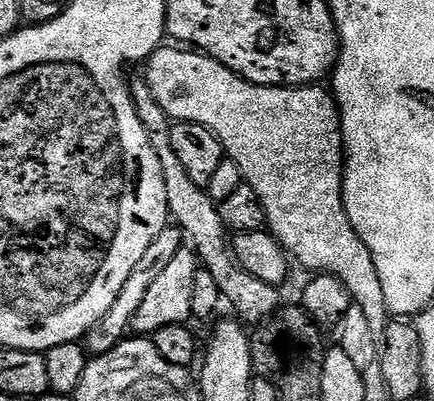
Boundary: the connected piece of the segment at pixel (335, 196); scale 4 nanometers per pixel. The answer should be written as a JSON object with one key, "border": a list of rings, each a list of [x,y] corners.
{"border":[[[170,46],[174,48],[166,47],[159,47],[158,51],[152,53],[150,59],[145,61],[146,76],[144,76],[144,83],[152,88],[153,97],[156,98],[156,102],[163,108],[170,120],[174,122],[192,122],[205,128],[211,128],[214,131],[216,138],[222,144],[223,153],[242,171],[243,181],[250,184],[252,190],[256,190],[256,198],[260,198],[260,202],[264,206],[266,228],[270,235],[278,239],[280,246],[297,267],[299,264],[300,267],[307,268],[307,273],[310,274],[325,274],[340,278],[340,282],[344,282],[344,286],[348,290],[351,301],[360,305],[361,308],[367,310],[375,310],[374,308],[385,309],[384,289],[380,286],[380,274],[376,274],[376,262],[372,262],[372,254],[368,250],[368,246],[364,246],[364,242],[360,242],[360,234],[356,234],[356,230],[352,230],[352,222],[348,222],[348,214],[344,210],[344,198],[342,197],[342,174],[344,171],[342,119],[338,113],[338,103],[334,101],[333,95],[327,89],[325,92],[322,86],[269,88],[268,86],[253,84],[244,77],[236,75],[232,70],[228,70],[228,66],[216,62],[211,56],[197,50],[183,50],[178,46]]]}

